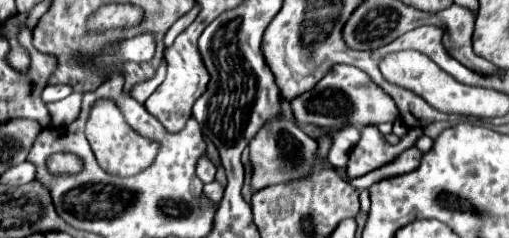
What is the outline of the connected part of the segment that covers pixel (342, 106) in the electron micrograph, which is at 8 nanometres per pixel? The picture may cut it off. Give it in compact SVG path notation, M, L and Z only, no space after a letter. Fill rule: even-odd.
M335 65L317 85L315 89L295 97L291 101L293 115L299 125L317 125L325 129L333 129L339 125L353 125L353 127L365 127L373 123L385 123L395 121L399 111L393 103L393 99L377 87L369 75L359 71L357 67L349 65Z

